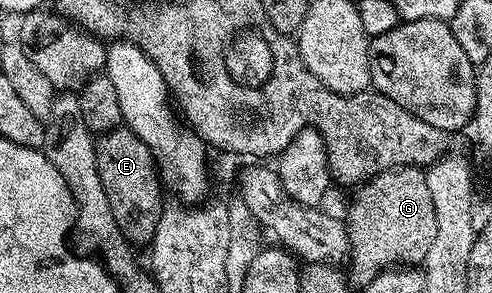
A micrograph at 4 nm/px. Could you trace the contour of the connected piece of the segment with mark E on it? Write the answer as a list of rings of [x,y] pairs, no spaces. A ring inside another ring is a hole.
[[[120,127],[110,129],[95,142],[97,155],[97,175],[101,175],[101,183],[105,187],[105,195],[109,195],[109,207],[113,207],[113,219],[121,231],[121,235],[132,246],[146,246],[157,231],[157,223],[161,219],[165,202],[159,194],[161,173],[151,148],[133,132],[132,129]]]

